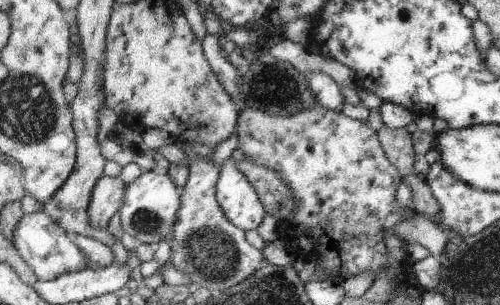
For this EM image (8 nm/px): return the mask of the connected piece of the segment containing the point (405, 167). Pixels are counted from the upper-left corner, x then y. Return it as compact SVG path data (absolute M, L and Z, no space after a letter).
M384 126L377 132L377 137L380 144L385 147L385 155L389 157L402 177L410 172L415 173L413 168L415 151L411 134L405 128L389 129Z

